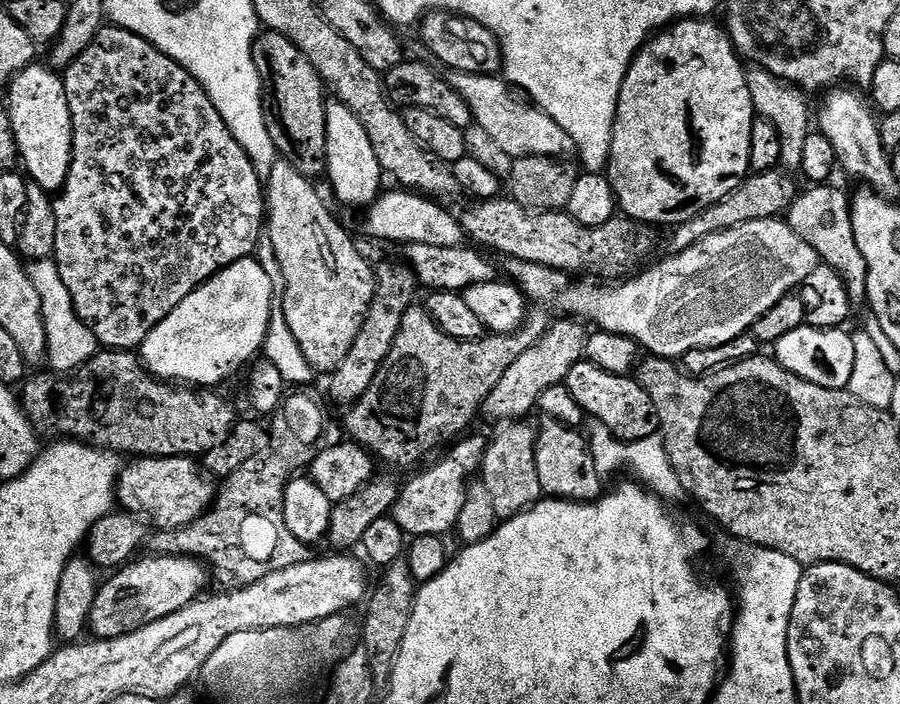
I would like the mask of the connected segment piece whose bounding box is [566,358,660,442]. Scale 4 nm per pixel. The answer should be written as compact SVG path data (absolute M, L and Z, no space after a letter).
M585 358L572 367L566 383L570 394L574 394L574 402L582 406L585 417L602 422L602 426L619 440L627 442L657 435L660 419L654 410L654 402L650 402L650 394L646 394L639 379L602 370Z

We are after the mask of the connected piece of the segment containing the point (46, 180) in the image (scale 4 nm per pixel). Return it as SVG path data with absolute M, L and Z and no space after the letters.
M33 62L13 78L6 89L6 103L10 122L14 126L16 151L22 161L22 168L24 164L23 171L35 187L56 194L64 187L70 174L72 115L61 73L41 64Z

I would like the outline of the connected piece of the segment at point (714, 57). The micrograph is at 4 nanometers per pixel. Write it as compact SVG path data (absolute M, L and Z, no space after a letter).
M689 18L667 25L663 31L649 39L626 70L626 78L618 94L618 110L612 131L612 158L608 161L606 175L616 195L619 211L633 222L653 226L661 226L660 224L675 226L686 222L694 218L694 214L702 214L702 210L726 198L726 194L733 192L750 175L750 130L754 119L754 109L750 98L748 74L727 31L721 25L719 28L714 21L715 19L712 18Z

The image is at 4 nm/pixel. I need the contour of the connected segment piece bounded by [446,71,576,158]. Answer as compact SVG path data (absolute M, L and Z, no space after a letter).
M449 71L446 79L450 86L454 86L454 90L458 90L458 94L462 94L466 106L470 106L475 127L488 131L502 145L502 150L506 150L506 154L513 158L568 158L576 152L576 144L570 138L570 134L566 134L566 130L562 130L562 126L558 126L558 122L554 122L550 114L546 114L535 103L525 99L513 85L499 75L483 76Z

